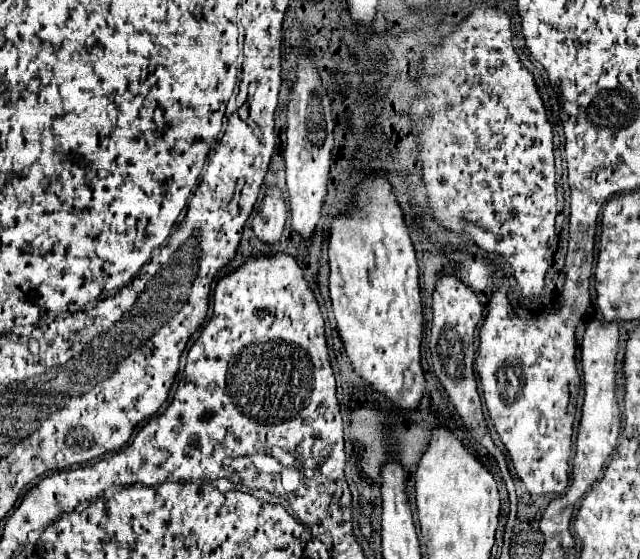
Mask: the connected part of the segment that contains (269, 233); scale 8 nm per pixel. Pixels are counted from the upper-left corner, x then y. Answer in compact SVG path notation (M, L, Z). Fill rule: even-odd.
M269 187L251 223L251 229L259 241L267 245L275 245L283 235L285 221L287 221L287 205L283 201L283 195L277 187Z

